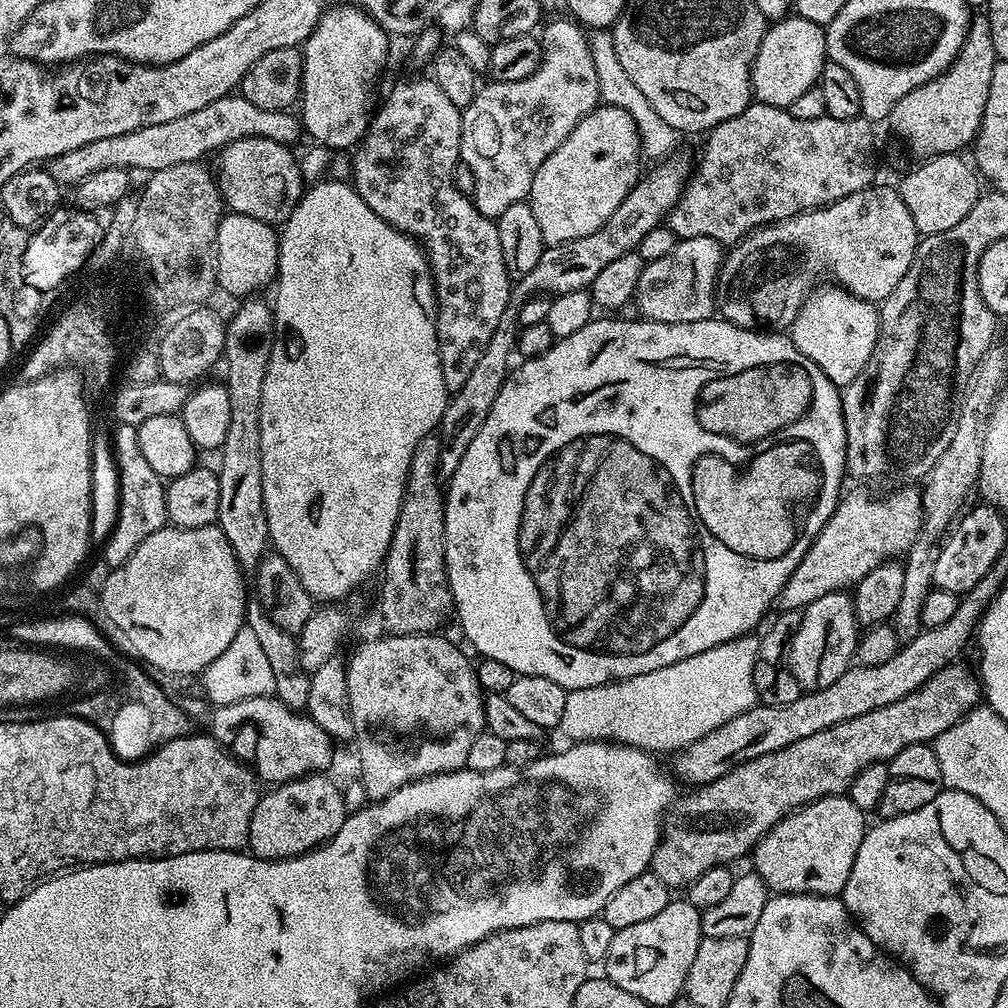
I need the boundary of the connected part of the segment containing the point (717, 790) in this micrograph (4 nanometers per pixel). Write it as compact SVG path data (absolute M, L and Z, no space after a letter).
M953 662L947 668L942 669L940 672L935 672L929 680L921 686L916 692L906 694L906 698L902 698L898 702L890 702L890 706L882 706L878 710L870 710L870 714L858 714L858 718L850 718L841 724L835 724L832 728L822 730L818 734L810 734L810 738L802 738L798 742L794 742L790 746L786 746L777 752L771 752L765 756L759 756L753 760L748 760L745 764L735 765L727 774L722 778L718 778L709 784L701 784L689 796L681 795L676 803L672 805L670 811L667 813L666 819L662 824L662 835L660 844L656 847L656 853L652 856L652 863L650 871L658 878L662 878L662 882L669 890L687 889L689 884L694 882L694 878L698 878L698 874L706 874L706 870L711 868L719 868L721 866L731 865L731 860L740 860L749 855L752 849L755 848L756 843L760 841L760 837L765 836L767 832L772 829L782 818L786 818L790 813L796 811L798 808L803 808L805 804L814 802L818 798L826 798L827 796L842 796L848 791L848 787L854 782L854 778L862 770L866 770L866 766L871 764L882 764L889 760L894 759L896 755L902 750L906 750L906 746L914 746L915 744L926 744L934 742L946 730L950 730L950 726L954 726L967 712L972 708L977 707L982 700L982 685L978 679L977 673L972 672L968 668L963 668L960 662Z

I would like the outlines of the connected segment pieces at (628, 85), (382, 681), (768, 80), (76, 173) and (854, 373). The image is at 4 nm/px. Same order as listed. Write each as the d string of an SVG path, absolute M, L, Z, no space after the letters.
M593 31L588 37L588 45L590 54L594 58L594 70L598 70L601 101L604 104L618 106L622 110L626 110L626 114L630 114L630 118L634 118L636 129L640 135L640 151L647 159L649 156L652 162L667 160L677 151L678 133L674 130L674 126L670 126L670 122L665 122L658 115L658 110L654 110L654 106L650 106L646 94L642 94L642 90L638 90L638 86L634 86L630 74L626 74L626 69L622 67L622 62L618 59L618 53L614 51L611 31Z
M442 634L422 636L381 635L381 640L360 644L346 660L346 686L352 719L354 745L360 755L360 780L369 801L384 800L394 790L427 776L458 772L474 738L485 731L485 693L476 681L473 661L464 657L465 649L456 647Z
M789 14L765 31L752 63L752 94L761 104L788 108L806 90L817 87L828 60L825 29L806 18Z
M229 94L227 96L223 96L220 99L216 99L214 102L210 102L209 106L204 106L201 110L196 110L195 112L193 112L193 114L183 115L182 118L176 118L171 122L162 122L155 126L140 127L136 131L130 131L122 135L115 135L113 136L113 138L102 138L95 142L87 143L86 146L78 147L78 149L76 150L68 151L64 155L56 156L55 159L49 161L48 171L50 175L52 175L53 179L55 179L55 181L57 181L59 184L63 186L69 186L69 184L73 184L73 186L76 186L80 183L83 183L85 178L87 178L88 176L97 173L98 170L102 169L122 169L124 171L129 171L133 170L132 168L136 168L138 170L146 170L145 172L154 173L156 171L160 171L160 169L168 168L168 166L174 166L174 164L199 161L200 159L203 159L204 155L206 155L208 152L212 151L211 153L213 153L219 151L222 147L231 144L234 141L238 141L238 139L248 137L264 137L290 146L293 145L292 142L297 140L299 134L300 136L302 134L302 125L299 117L295 113L292 113L291 111L285 109L276 109L274 111L263 110L260 106L255 106L252 102L245 98L245 96L241 96L239 94Z
M839 286L831 287L817 287L804 301L792 323L790 338L794 346L798 346L798 350L806 354L806 358L826 374L826 378L830 378L832 384L843 390L858 378L858 374L862 374L862 366L866 366L870 354L874 354L880 313L875 303L859 300Z

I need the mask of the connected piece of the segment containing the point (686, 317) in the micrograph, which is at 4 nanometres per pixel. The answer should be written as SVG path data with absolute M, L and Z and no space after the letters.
M714 238L677 239L670 254L645 263L634 297L635 307L640 307L639 315L667 324L709 319L716 312L716 279L725 255L725 249Z

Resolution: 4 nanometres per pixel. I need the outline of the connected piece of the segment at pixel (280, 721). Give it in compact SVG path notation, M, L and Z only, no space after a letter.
M275 695L246 698L211 710L207 731L237 760L250 762L265 785L275 786L296 780L299 776L320 774L332 764L332 737L313 722L311 716L287 708Z

